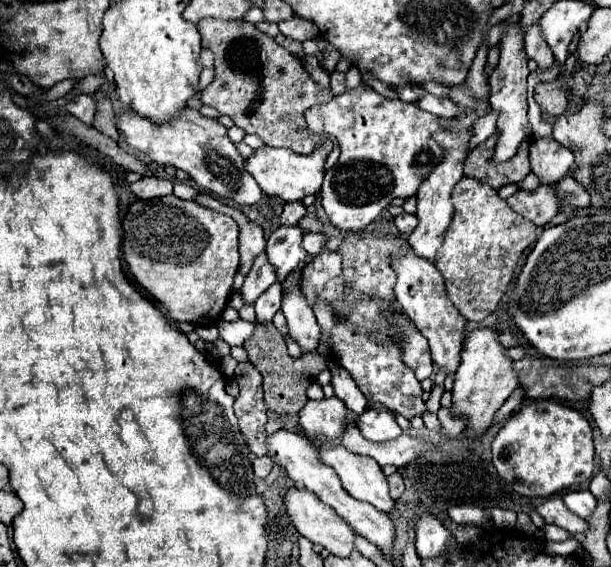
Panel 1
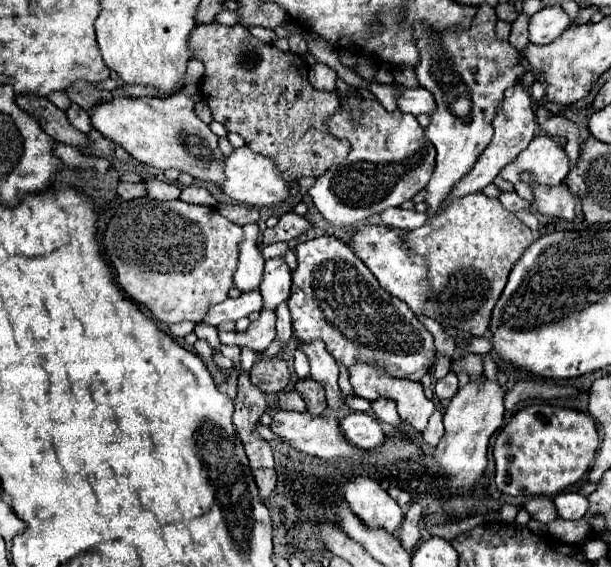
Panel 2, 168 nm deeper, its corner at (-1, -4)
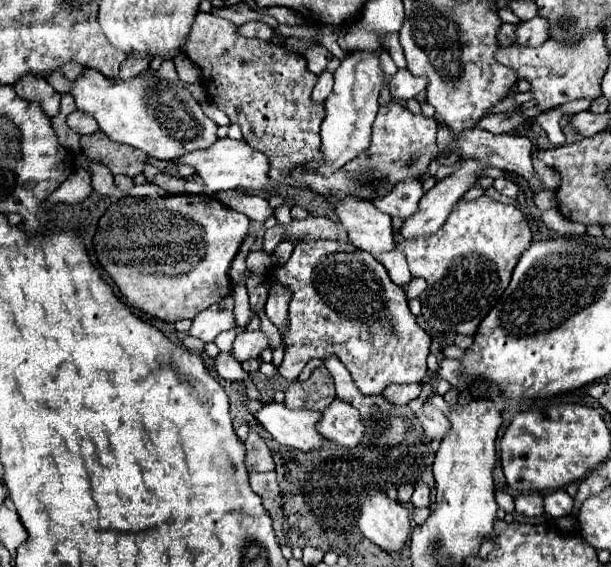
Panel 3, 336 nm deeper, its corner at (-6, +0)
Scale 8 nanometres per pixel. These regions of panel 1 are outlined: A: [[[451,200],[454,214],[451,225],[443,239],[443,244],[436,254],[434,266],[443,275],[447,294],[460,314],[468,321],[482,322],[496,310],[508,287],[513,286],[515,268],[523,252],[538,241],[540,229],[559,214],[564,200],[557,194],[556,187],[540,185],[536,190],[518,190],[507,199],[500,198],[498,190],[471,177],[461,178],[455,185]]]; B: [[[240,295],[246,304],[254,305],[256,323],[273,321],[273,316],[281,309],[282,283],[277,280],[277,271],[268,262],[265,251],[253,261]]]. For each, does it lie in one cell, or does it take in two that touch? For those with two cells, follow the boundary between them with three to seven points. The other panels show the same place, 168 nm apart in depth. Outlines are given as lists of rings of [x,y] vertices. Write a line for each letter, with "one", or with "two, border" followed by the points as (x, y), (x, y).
A: two, border (506, 199), (509, 205), (529, 219), (539, 229)
B: two, border (278, 281), (272, 283), (254, 301), (254, 304)

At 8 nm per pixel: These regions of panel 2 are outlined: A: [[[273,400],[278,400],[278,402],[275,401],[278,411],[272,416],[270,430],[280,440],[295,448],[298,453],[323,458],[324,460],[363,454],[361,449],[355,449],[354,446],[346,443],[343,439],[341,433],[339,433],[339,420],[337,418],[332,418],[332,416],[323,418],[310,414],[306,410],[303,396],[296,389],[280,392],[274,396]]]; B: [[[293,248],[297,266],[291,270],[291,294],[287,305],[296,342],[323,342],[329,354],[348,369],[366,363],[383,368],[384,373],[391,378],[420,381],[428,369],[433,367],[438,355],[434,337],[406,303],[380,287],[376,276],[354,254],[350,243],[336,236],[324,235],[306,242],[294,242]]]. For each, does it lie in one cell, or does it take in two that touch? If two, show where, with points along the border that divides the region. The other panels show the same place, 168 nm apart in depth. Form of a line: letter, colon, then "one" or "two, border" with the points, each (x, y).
A: two, border (278, 409), (292, 410), (305, 411)
B: one

